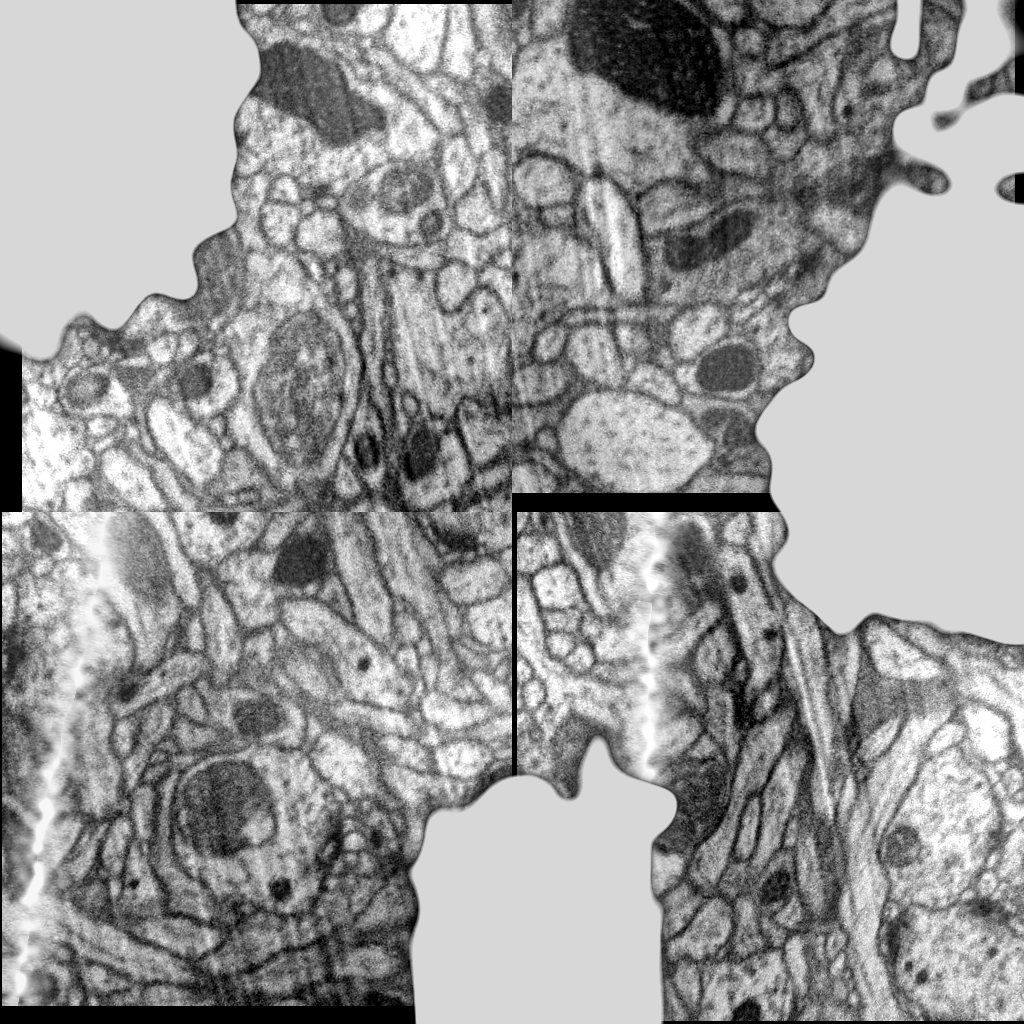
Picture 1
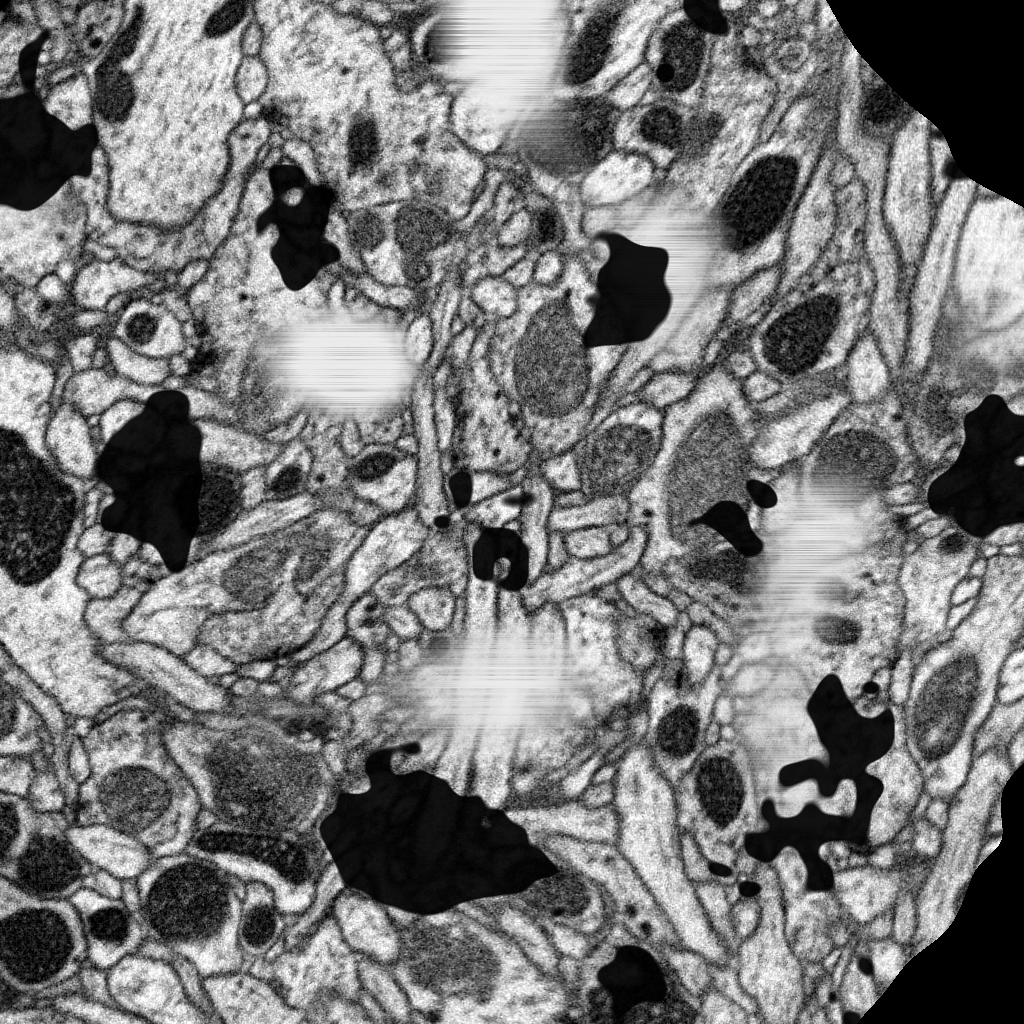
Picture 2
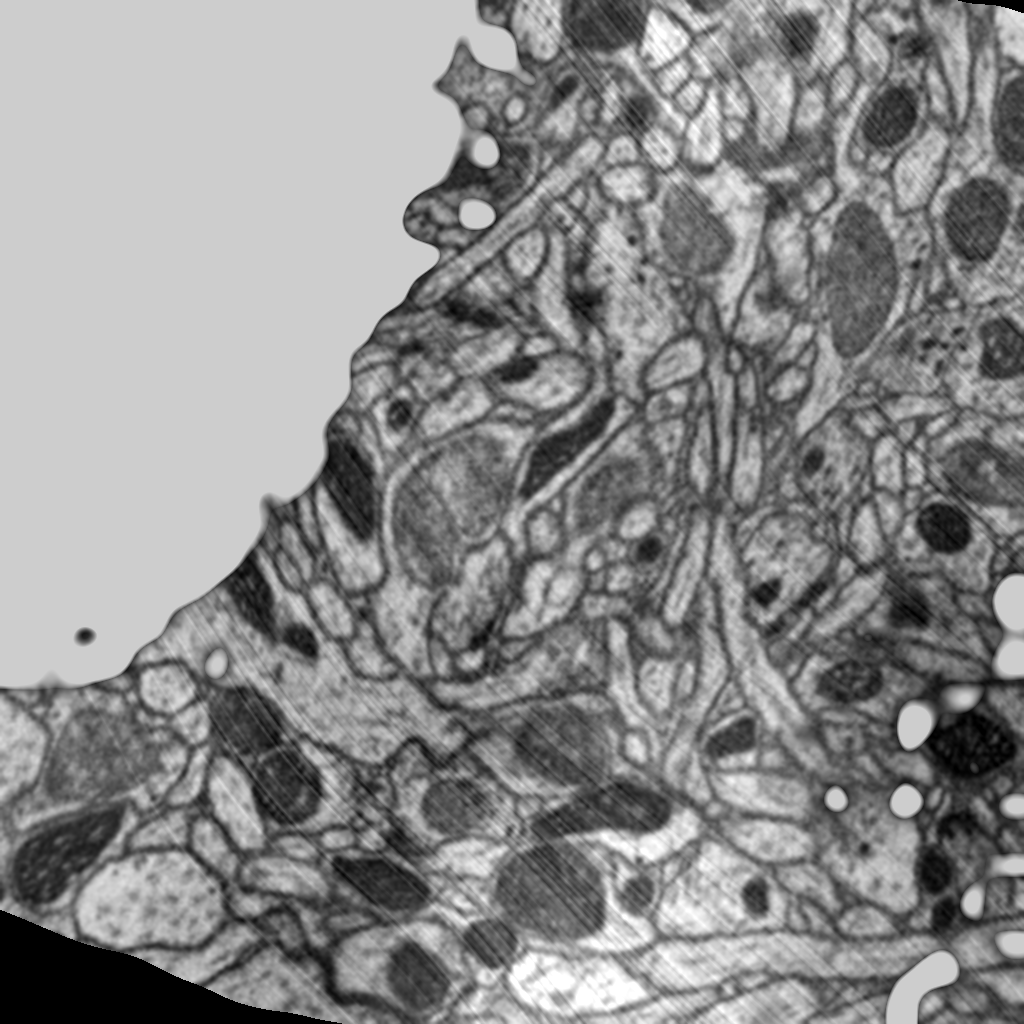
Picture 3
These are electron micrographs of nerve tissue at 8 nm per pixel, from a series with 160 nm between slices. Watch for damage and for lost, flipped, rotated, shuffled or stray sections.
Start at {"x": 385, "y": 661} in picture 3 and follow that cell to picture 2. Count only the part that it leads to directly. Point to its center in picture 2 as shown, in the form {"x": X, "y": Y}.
{"x": 104, "y": 617}

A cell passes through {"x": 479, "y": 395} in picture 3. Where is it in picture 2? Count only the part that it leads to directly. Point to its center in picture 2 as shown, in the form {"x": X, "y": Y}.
{"x": 271, "y": 515}

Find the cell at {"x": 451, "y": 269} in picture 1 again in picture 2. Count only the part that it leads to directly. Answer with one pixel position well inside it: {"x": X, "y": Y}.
{"x": 418, "y": 346}

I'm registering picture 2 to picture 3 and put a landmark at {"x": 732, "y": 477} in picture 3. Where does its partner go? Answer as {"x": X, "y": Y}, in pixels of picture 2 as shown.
{"x": 528, "y": 616}

